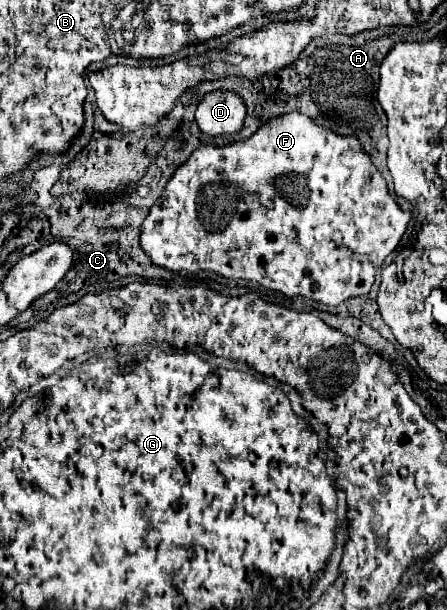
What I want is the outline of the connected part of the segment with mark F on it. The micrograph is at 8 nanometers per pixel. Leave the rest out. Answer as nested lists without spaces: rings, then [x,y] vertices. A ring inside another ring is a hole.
[[[289,112],[285,116],[277,116],[273,120],[267,120],[245,142],[241,140],[241,142],[227,144],[225,150],[219,148],[219,146],[207,144],[207,146],[201,146],[199,152],[191,154],[187,168],[183,164],[173,172],[173,176],[165,184],[165,190],[163,190],[157,206],[151,206],[147,218],[141,224],[139,242],[141,242],[143,252],[153,260],[153,264],[169,268],[173,272],[179,272],[179,270],[189,270],[189,272],[209,270],[209,272],[221,274],[227,280],[239,280],[239,278],[255,280],[263,288],[283,292],[289,298],[303,296],[303,298],[311,298],[315,302],[321,302],[325,306],[339,306],[341,302],[345,302],[349,298],[369,294],[377,272],[381,270],[385,258],[397,248],[397,244],[399,244],[401,236],[405,234],[411,218],[413,218],[411,212],[401,210],[399,204],[393,200],[381,172],[375,168],[375,164],[371,162],[371,156],[361,148],[361,144],[355,136],[337,134],[331,128],[317,124],[315,120],[311,120],[309,116],[305,116],[301,112]]]

